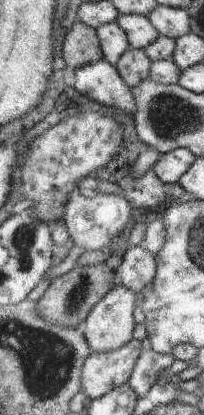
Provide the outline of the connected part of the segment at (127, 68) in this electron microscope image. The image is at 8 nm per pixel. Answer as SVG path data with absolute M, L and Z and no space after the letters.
M130 48L123 56L120 63L116 66L122 77L134 89L142 82L151 79L153 59L148 55L147 48Z

